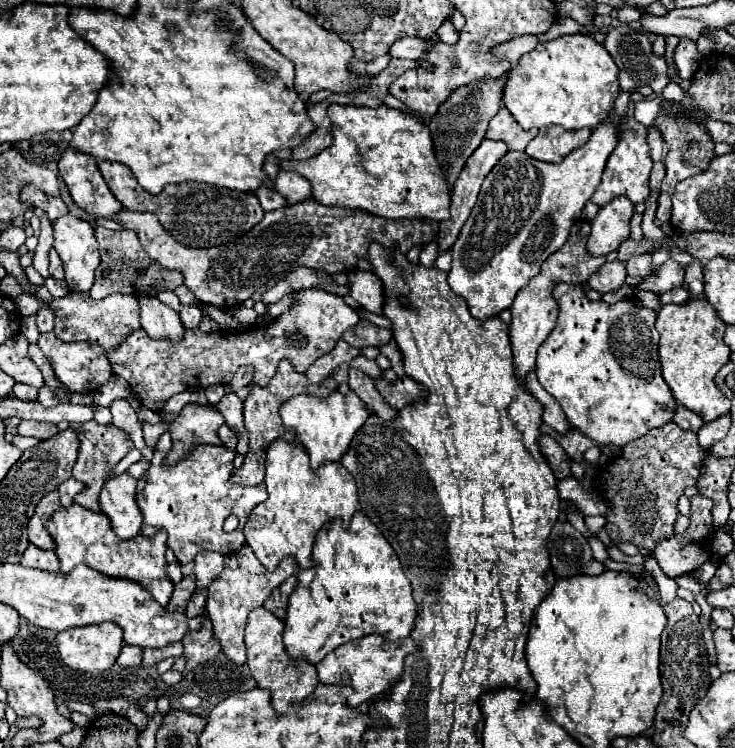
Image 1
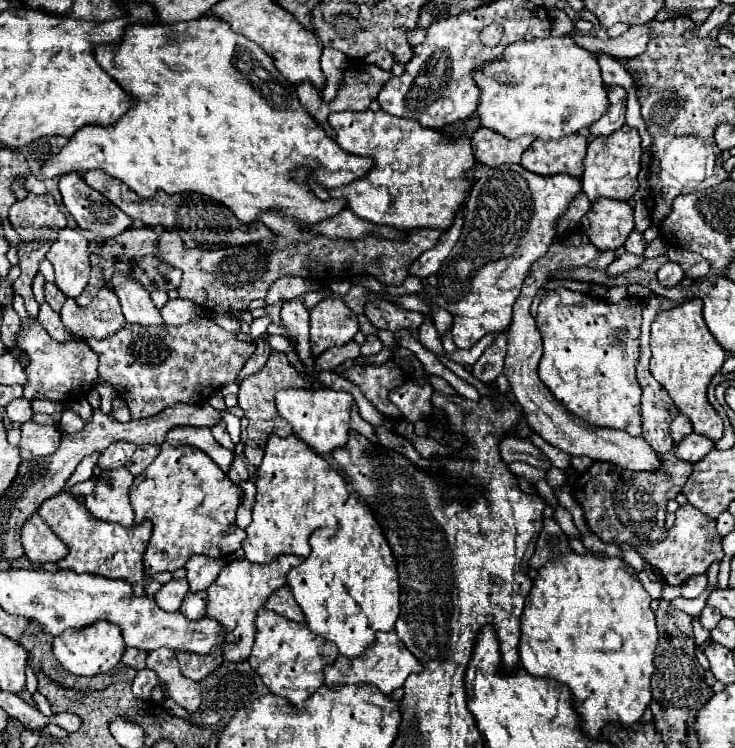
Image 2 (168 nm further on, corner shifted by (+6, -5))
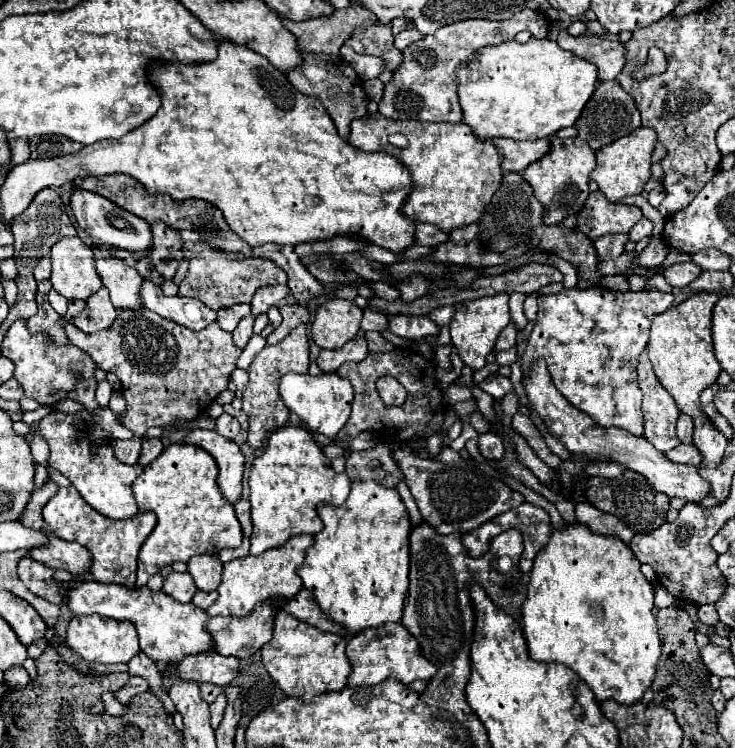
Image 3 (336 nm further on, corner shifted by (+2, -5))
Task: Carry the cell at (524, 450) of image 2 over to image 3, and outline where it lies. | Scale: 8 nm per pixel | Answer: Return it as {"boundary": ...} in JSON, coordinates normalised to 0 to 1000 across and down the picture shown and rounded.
{"boundary":[[[664,576],[650,584],[650,603],[661,614],[683,614],[686,611],[686,592],[683,584],[672,576]]]}

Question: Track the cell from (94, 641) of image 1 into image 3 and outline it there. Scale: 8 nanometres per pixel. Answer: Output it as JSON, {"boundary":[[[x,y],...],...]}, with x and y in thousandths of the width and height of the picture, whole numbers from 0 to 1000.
{"boundary":[[[112,822],[101,825],[93,836],[93,865],[112,876],[112,881],[122,886],[174,886],[182,876],[190,873],[188,846],[177,830],[155,830],[139,828],[136,822]]]}

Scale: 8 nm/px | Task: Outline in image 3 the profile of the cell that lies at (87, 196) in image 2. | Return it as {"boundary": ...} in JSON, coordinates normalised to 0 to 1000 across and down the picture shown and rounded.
{"boundary":[[[101,255],[98,266],[95,266],[95,274],[98,274],[98,282],[103,287],[106,301],[128,322],[133,322],[139,328],[147,328],[147,330],[158,330],[158,333],[171,333],[171,336],[188,336],[188,338],[204,336],[204,330],[207,330],[204,301],[196,293],[163,279],[155,271],[150,271],[144,263],[122,258],[122,255]]]}

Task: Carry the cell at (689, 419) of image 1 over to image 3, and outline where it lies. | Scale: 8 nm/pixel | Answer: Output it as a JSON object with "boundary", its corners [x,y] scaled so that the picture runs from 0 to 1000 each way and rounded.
{"boundary":[[[925,555],[922,557],[922,571],[920,571],[920,582],[928,592],[941,592],[941,576],[944,576],[944,563],[936,555]]]}

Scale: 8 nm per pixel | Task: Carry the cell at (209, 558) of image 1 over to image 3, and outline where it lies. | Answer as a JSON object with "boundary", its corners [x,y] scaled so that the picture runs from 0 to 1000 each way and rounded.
{"boundary":[[[267,742],[256,750],[256,766],[275,790],[294,790],[302,774],[302,750],[291,742]]]}

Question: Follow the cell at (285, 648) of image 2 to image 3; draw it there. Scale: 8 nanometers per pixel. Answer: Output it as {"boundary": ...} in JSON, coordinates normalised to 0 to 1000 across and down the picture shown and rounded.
{"boundary":[[[381,817],[373,833],[373,852],[356,868],[356,886],[367,905],[381,916],[392,932],[424,937],[430,929],[465,924],[476,902],[476,884],[471,881],[471,854],[454,846],[441,846],[419,833],[400,828],[395,820]]]}

